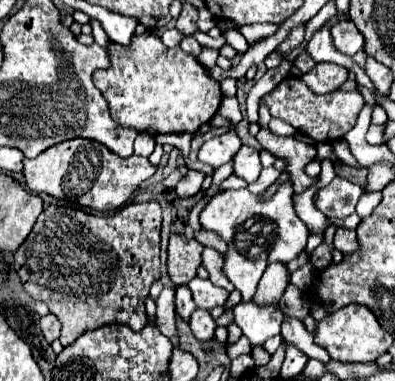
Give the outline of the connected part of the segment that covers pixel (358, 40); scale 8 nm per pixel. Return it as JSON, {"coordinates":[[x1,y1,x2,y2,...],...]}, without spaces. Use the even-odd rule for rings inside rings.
{"coordinates":[[341,20,331,28,331,36,333,36,333,44,339,52,353,56,355,52,359,52,363,48,363,36,361,32,355,28,355,24,351,20]]}

